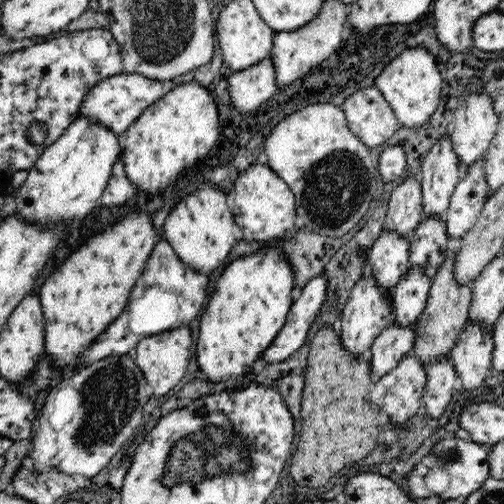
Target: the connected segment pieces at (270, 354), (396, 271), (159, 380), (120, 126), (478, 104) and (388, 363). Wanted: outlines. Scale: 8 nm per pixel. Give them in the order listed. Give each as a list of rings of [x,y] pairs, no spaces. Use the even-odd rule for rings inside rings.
[[[324,271],[302,286],[300,297],[292,303],[284,326],[264,352],[262,364],[266,366],[287,360],[302,347],[325,303],[328,290],[329,283]]]
[[[383,231],[371,246],[367,262],[376,285],[383,292],[392,290],[411,266],[407,239],[398,233]]]
[[[188,326],[161,332],[157,335],[143,337],[133,351],[135,364],[142,370],[143,376],[153,391],[155,398],[166,397],[188,372],[188,360],[190,360],[190,348],[192,348],[192,332]]]
[[[122,72],[106,77],[91,88],[80,107],[79,115],[105,124],[112,132],[122,136],[148,107],[151,107],[166,93],[164,82],[161,80],[154,80],[132,72]]]
[[[470,94],[464,104],[454,112],[454,130],[450,133],[450,145],[452,151],[458,155],[462,173],[468,172],[470,166],[478,160],[484,158],[487,150],[492,144],[494,136],[498,130],[499,116],[494,113],[492,98],[485,94]]]
[[[386,327],[372,343],[367,357],[370,358],[371,375],[374,381],[390,374],[400,364],[407,352],[414,347],[415,329],[412,327]]]

